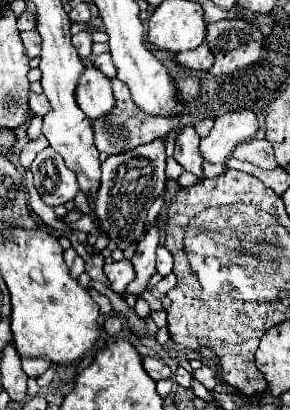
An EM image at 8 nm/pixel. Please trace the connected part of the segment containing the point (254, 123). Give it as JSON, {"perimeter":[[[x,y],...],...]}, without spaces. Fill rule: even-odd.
{"perimeter":[[[252,109],[224,113],[214,121],[210,135],[200,141],[200,153],[210,163],[224,163],[238,145],[252,141],[258,129],[258,115]]]}

